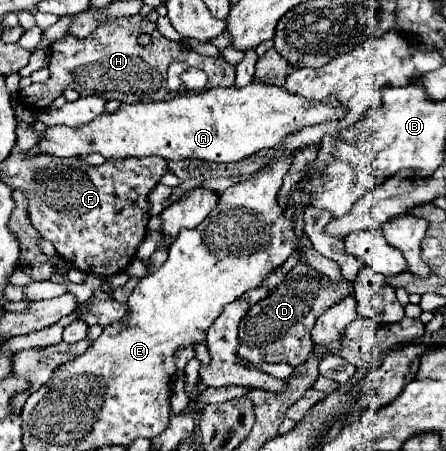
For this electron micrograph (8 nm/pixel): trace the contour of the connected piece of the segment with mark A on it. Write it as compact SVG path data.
M251 83L247 87L213 87L205 89L201 93L181 93L171 101L159 101L159 103L135 103L125 105L115 113L103 113L91 123L83 127L47 127L41 133L41 141L27 153L27 155L41 155L49 153L55 157L85 157L89 153L101 153L105 159L127 159L127 157L145 157L145 155L159 155L167 161L181 161L181 159L203 159L213 163L233 163L249 157L251 153L257 153L261 149L271 149L277 143L281 143L287 135L307 127L307 125L319 125L325 121L337 121L345 117L345 109L333 107L331 101L307 101L301 95L291 95L283 87L265 85L265 83Z

